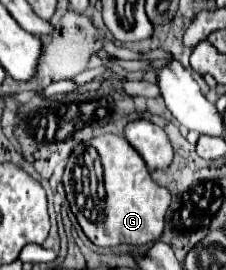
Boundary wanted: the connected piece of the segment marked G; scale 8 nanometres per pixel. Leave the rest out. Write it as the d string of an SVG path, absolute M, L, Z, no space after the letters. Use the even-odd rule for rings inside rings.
M103 134L81 144L79 150L73 148L65 166L63 188L85 236L97 246L139 246L157 240L171 202L169 190L153 182L139 152L117 134ZM89 146L95 148L95 154L85 152ZM97 190L105 190L105 194L99 196Z

